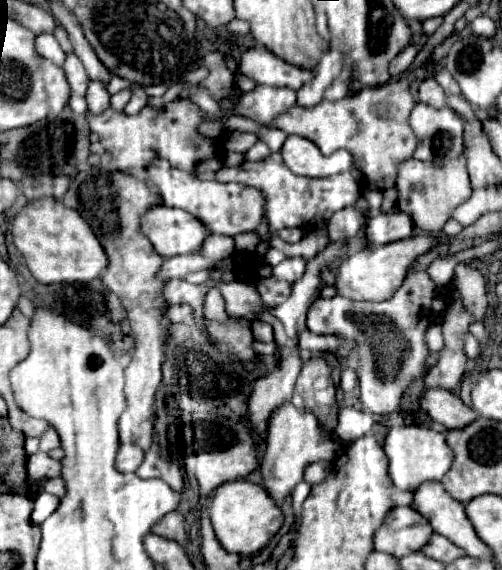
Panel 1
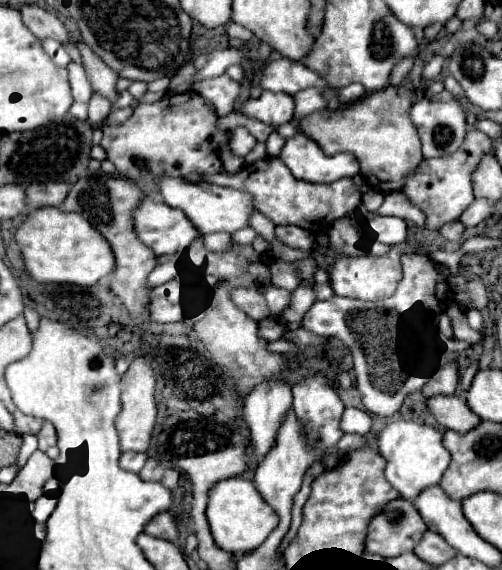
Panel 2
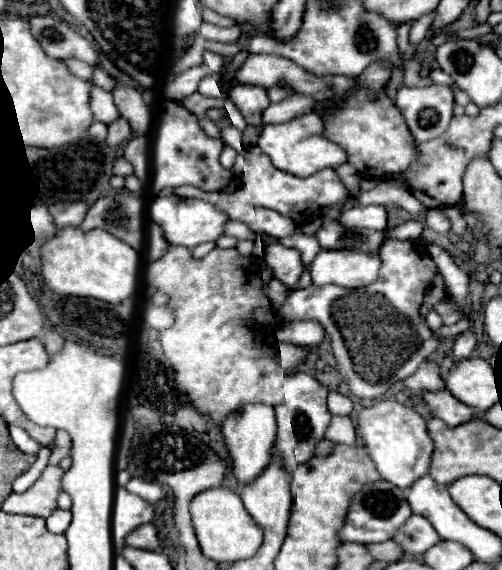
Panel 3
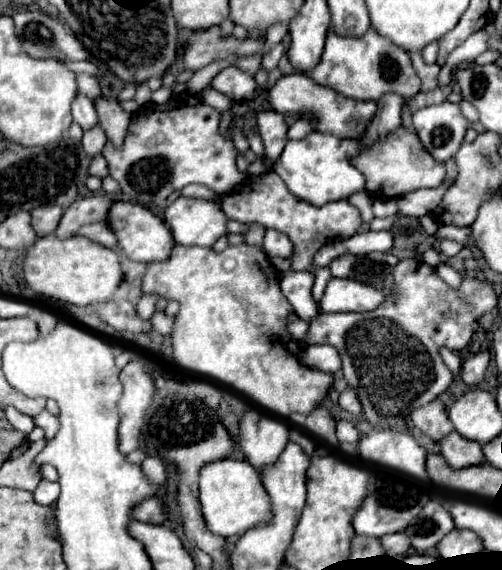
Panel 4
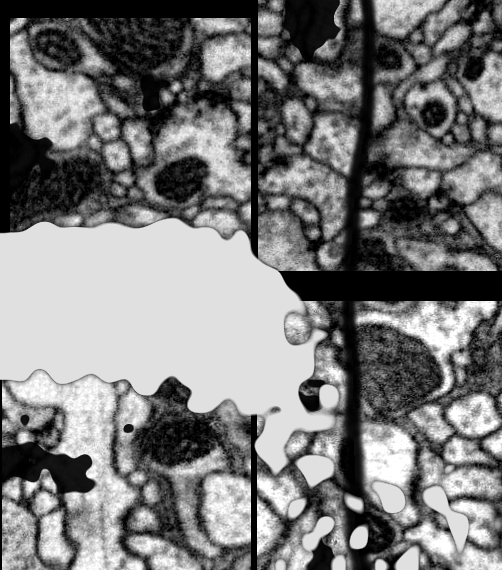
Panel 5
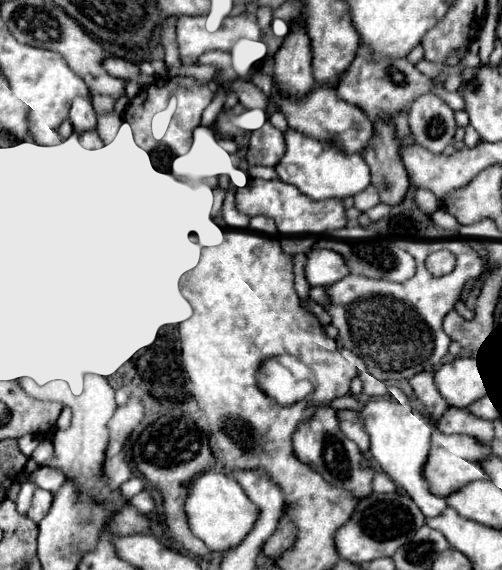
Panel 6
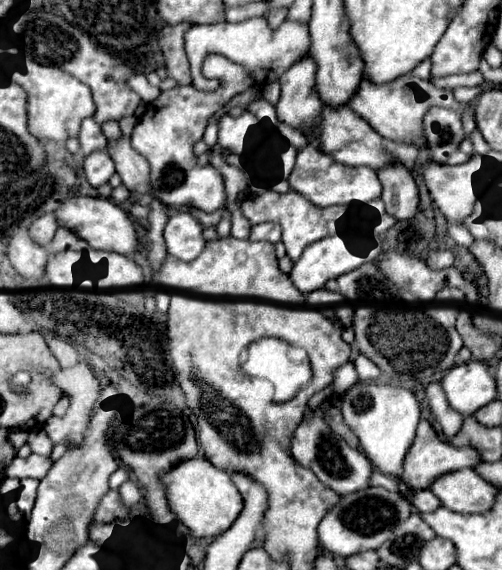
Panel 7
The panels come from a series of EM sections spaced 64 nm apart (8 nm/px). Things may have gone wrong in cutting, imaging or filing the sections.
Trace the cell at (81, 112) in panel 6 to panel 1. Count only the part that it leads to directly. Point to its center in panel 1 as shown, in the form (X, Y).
(75, 72)

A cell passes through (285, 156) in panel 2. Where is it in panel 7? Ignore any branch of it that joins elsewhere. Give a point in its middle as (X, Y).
(327, 184)

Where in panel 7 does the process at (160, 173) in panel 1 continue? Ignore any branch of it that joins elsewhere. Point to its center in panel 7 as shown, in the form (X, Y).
(183, 236)

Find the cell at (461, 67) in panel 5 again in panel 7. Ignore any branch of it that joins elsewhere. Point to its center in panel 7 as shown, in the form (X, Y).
(497, 118)

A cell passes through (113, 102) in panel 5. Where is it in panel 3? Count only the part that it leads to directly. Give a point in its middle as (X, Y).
(102, 77)

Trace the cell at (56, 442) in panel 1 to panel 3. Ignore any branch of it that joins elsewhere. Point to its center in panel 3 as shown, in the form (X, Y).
(63, 442)

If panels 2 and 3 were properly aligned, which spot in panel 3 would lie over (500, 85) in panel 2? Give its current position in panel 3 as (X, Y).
(486, 72)

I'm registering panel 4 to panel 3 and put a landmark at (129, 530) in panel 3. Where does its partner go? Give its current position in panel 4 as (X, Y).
(143, 506)

